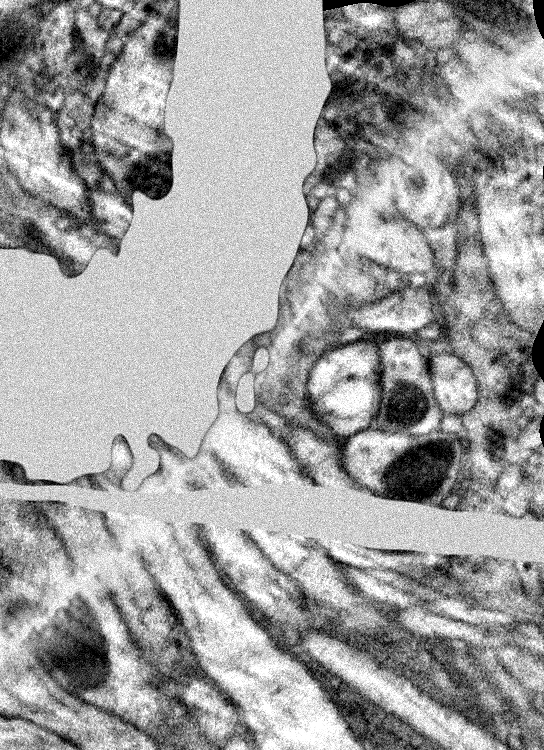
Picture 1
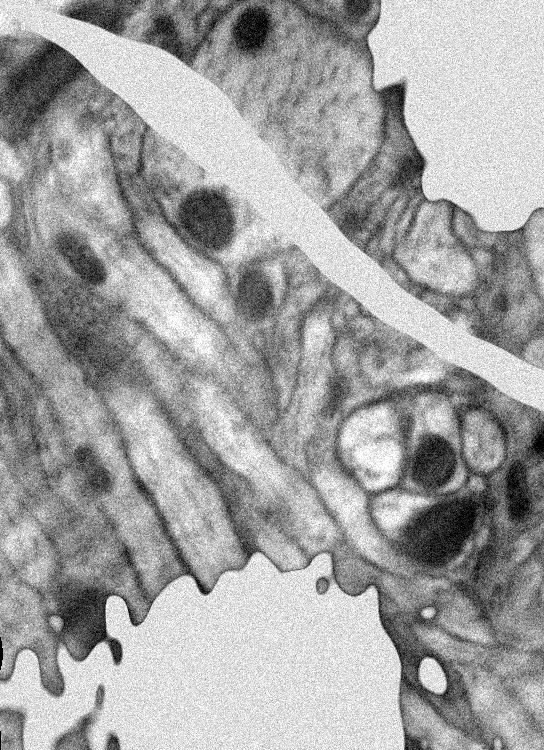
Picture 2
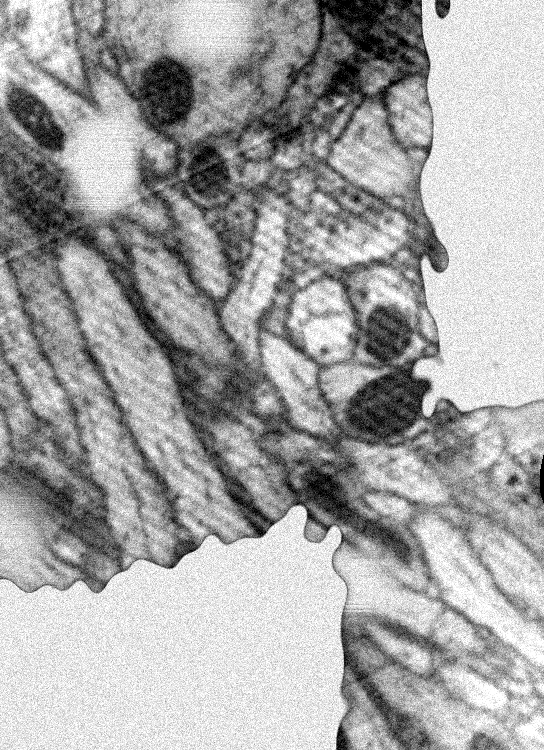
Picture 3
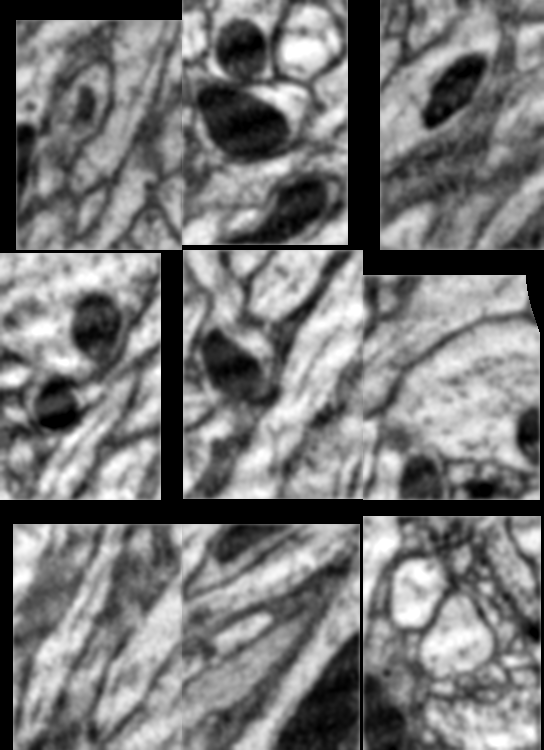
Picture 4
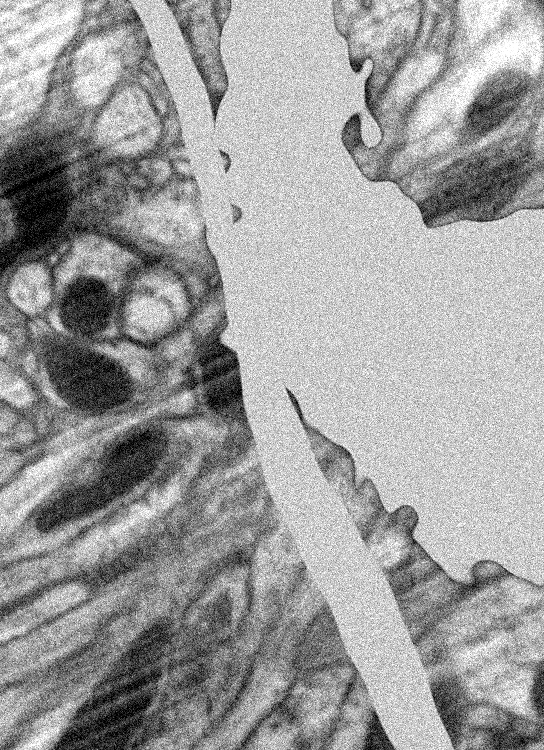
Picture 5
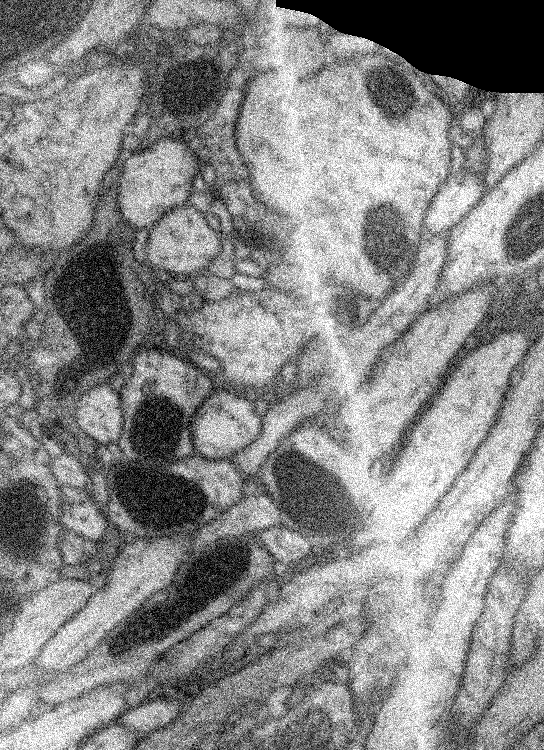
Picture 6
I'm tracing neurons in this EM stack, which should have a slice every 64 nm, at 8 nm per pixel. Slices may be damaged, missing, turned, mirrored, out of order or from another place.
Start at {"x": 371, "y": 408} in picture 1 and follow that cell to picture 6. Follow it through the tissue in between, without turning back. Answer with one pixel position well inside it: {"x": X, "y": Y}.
{"x": 226, "y": 422}

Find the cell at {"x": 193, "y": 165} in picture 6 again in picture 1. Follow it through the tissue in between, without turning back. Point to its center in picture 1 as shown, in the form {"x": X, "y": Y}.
{"x": 428, "y": 196}

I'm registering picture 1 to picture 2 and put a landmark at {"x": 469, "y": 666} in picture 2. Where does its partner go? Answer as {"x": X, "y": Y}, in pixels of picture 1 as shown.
{"x": 447, "y": 639}

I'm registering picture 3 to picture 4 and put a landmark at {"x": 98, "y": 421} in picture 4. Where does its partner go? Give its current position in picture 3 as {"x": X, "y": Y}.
{"x": 164, "y": 191}

